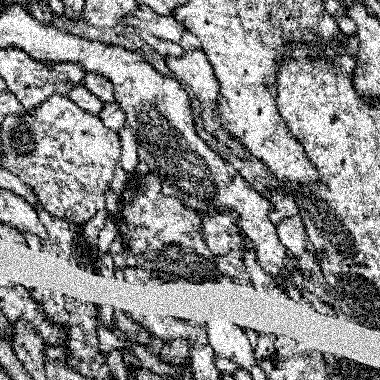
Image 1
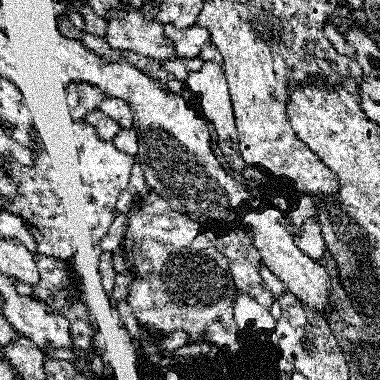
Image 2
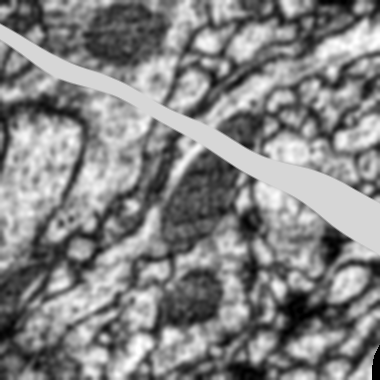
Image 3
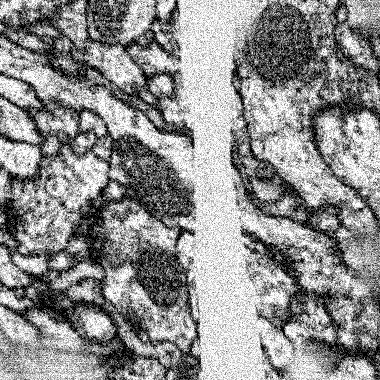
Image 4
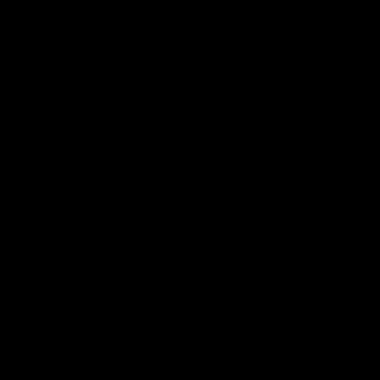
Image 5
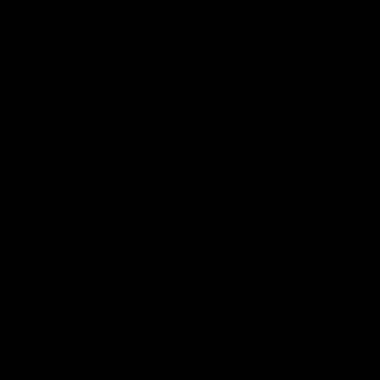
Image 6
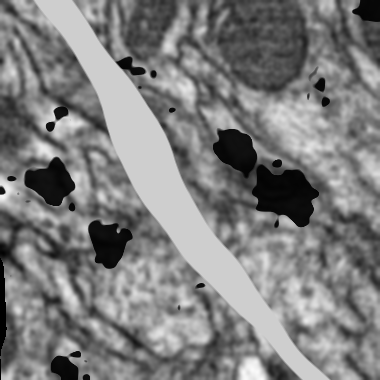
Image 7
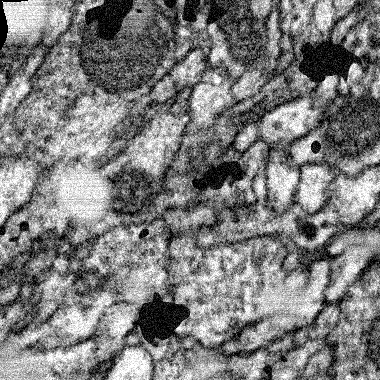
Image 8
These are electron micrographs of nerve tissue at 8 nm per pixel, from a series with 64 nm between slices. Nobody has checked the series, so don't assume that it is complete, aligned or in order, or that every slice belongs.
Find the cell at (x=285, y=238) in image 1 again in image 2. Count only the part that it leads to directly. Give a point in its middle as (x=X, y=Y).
(x=311, y=240)

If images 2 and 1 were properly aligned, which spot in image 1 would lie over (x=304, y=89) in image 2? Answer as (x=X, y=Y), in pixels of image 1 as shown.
(x=302, y=79)

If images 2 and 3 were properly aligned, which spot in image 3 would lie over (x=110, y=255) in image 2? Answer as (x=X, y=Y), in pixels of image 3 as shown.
(x=265, y=272)

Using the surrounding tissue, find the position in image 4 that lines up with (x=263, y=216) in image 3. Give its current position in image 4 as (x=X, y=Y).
(x=86, y=199)

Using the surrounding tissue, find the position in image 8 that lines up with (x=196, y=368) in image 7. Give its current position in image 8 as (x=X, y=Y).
(x=186, y=357)

